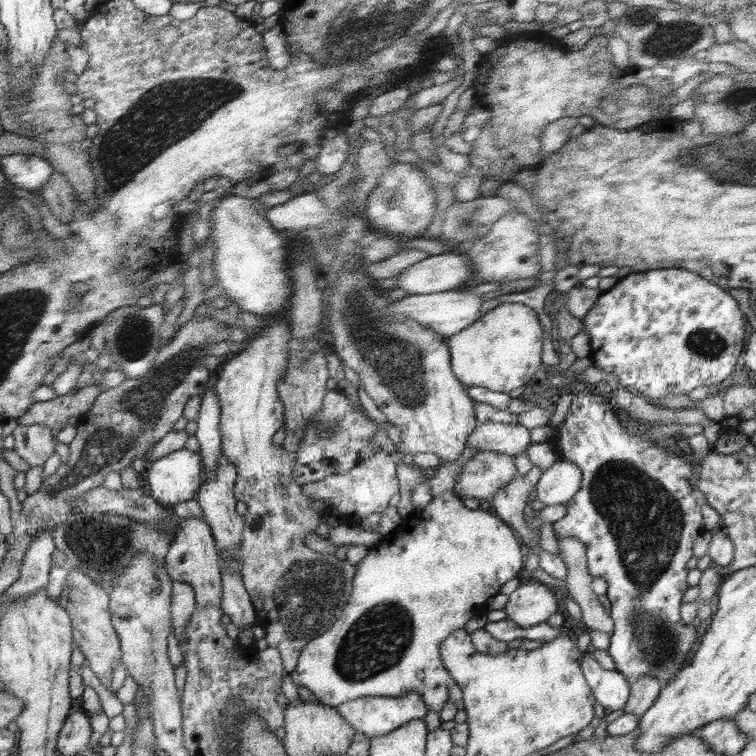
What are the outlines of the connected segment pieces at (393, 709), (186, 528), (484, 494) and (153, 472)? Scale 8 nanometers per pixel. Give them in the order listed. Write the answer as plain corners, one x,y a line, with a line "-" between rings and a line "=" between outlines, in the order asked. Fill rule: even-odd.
410,693
406,696
368,696
364,699
350,700
336,707
340,717
357,733
365,734
368,738
388,735
404,724
414,720
424,719
428,714
428,706
422,701
422,696
=
202,517
183,519
181,527
175,533
173,543
167,550
164,564
172,580
188,583
194,589
195,608
201,608
201,606
221,608
223,593
221,574
223,572
219,556
219,550
208,523
203,521
=
479,451
464,465
452,492
490,502
517,474
513,456
=
187,449
171,452
146,465
142,483
150,486
150,496
161,505
172,507
192,500
204,483
200,459
199,453

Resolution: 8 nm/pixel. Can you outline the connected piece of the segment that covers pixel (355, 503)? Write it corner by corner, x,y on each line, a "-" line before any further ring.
382,449
373,456
362,459
356,468
352,468
346,474
334,474
304,485
305,492
312,495
313,499
322,500
326,506
336,508
340,514
354,516
359,522
369,514
384,512
398,488
397,467
392,460
392,454

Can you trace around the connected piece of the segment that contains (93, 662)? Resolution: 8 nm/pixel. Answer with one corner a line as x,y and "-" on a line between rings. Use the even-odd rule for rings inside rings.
69,566
69,569
71,571
67,576
66,583
64,583
63,591
58,597
59,603
67,609
67,613
71,616
76,646
86,657
90,669
98,676
100,683
110,691
112,665
121,660
121,651
118,634
111,623
109,592
100,588
96,581
78,568

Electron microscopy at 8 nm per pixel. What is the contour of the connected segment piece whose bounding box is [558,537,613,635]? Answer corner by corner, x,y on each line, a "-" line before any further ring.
560,537
558,546
568,569
565,578
567,596
575,605
579,605
580,618
588,628
610,635
613,631
613,620
609,611
601,605
600,596
590,587
593,576
589,573
590,564
586,556
586,545
572,537

